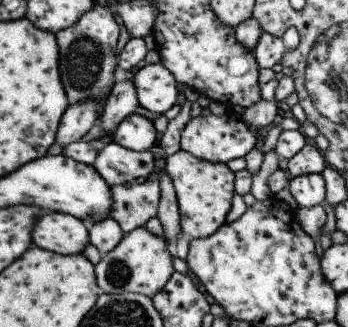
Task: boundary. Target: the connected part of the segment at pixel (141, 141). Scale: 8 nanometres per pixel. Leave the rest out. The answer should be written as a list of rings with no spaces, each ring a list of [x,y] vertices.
[[[131,113],[114,128],[110,140],[132,151],[147,151],[155,143],[155,128],[152,121]]]

